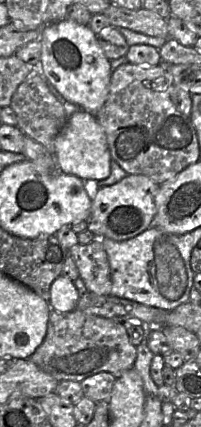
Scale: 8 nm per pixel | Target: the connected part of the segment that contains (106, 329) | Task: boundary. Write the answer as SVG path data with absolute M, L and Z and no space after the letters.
M51 309L45 338L30 360L59 382L81 382L100 372L109 372L118 378L134 367L136 357L136 346L131 344L123 323L87 315L78 309L68 313Z

